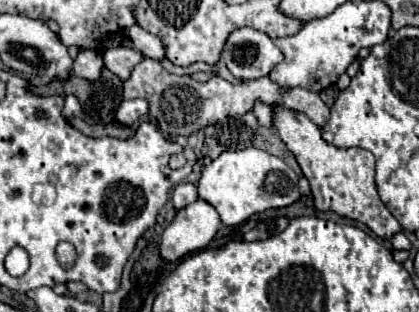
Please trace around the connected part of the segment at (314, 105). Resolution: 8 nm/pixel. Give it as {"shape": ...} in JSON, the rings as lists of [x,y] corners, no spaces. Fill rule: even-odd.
{"shape":[[[142,60],[132,70],[132,76],[124,82],[124,98],[144,98],[150,106],[150,116],[158,124],[164,136],[190,136],[210,124],[216,124],[230,116],[242,116],[252,110],[256,100],[266,102],[268,106],[282,104],[286,108],[294,108],[298,112],[306,112],[308,118],[316,126],[326,126],[330,118],[330,108],[320,100],[318,94],[306,88],[280,88],[270,78],[258,78],[244,84],[230,84],[220,76],[210,78],[208,82],[196,82],[192,76],[174,76],[162,68],[158,60]],[[174,88],[174,90],[170,90]]]}

